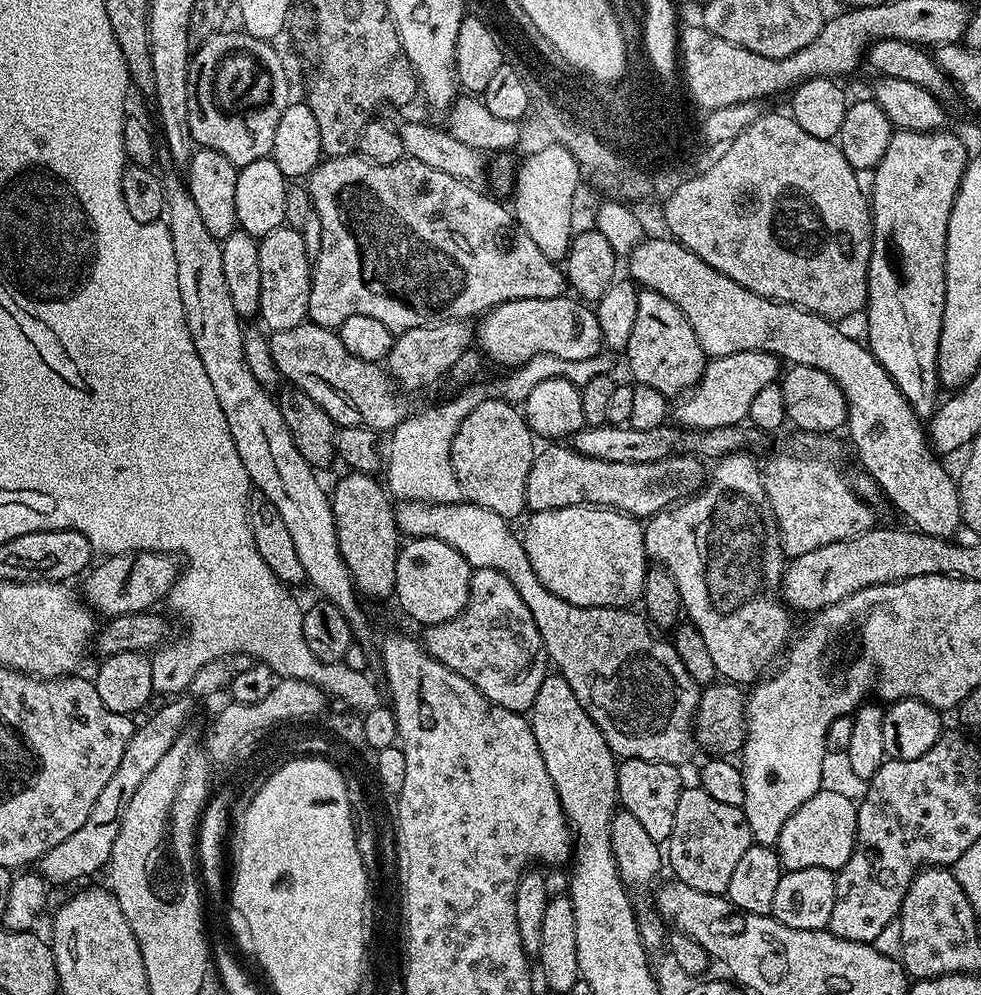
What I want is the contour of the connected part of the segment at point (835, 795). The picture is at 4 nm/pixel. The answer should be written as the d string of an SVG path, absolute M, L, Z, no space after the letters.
M821 790L814 794L790 818L778 834L776 855L780 857L781 869L793 872L807 868L831 868L846 866L856 841L856 804L844 792Z

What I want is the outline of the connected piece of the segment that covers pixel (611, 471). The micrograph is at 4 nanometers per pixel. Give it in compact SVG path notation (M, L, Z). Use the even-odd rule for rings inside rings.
M560 442L549 443L549 448L541 447L532 459L530 478L526 478L526 508L529 513L586 504L597 508L615 508L627 516L651 518L681 500L689 500L706 483L705 461L695 454L677 454L654 462L606 462L602 458L583 456L571 446L564 445L563 448L562 445Z

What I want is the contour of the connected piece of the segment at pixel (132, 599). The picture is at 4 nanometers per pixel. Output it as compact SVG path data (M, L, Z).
M123 552L101 561L100 565L97 563L83 577L83 580L85 579L83 599L89 608L95 610L101 617L104 615L104 618L155 609L157 607L155 604L159 600L161 603L167 597L178 575L178 564L177 568L175 564L177 561L163 552Z

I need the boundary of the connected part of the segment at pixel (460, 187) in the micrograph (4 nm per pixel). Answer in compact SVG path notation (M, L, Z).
M359 154L324 158L307 176L306 187L312 199L312 210L318 214L322 224L321 252L315 256L312 266L312 293L308 320L323 328L336 330L342 322L346 322L346 318L354 318L354 314L366 314L370 318L378 318L382 326L386 326L394 334L399 334L422 326L440 324L444 320L468 320L476 315L479 317L508 300L558 298L569 291L568 281L561 267L546 258L546 254L542 254L542 250L538 250L538 246L534 246L534 242L522 230L512 232L514 216L509 209L507 212L498 201L483 196L471 183L450 174L442 174L442 170L434 170L417 160L405 158L393 164L376 164Z

